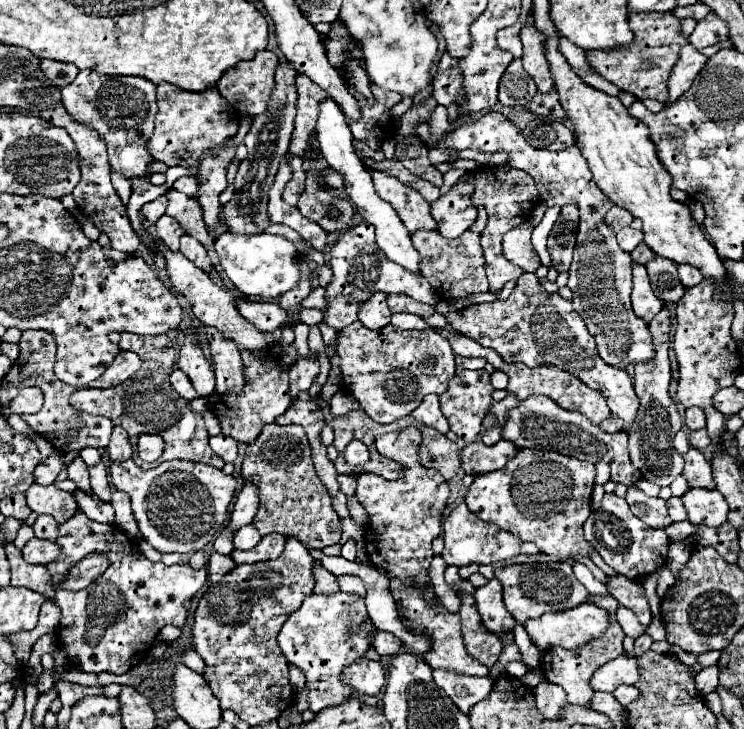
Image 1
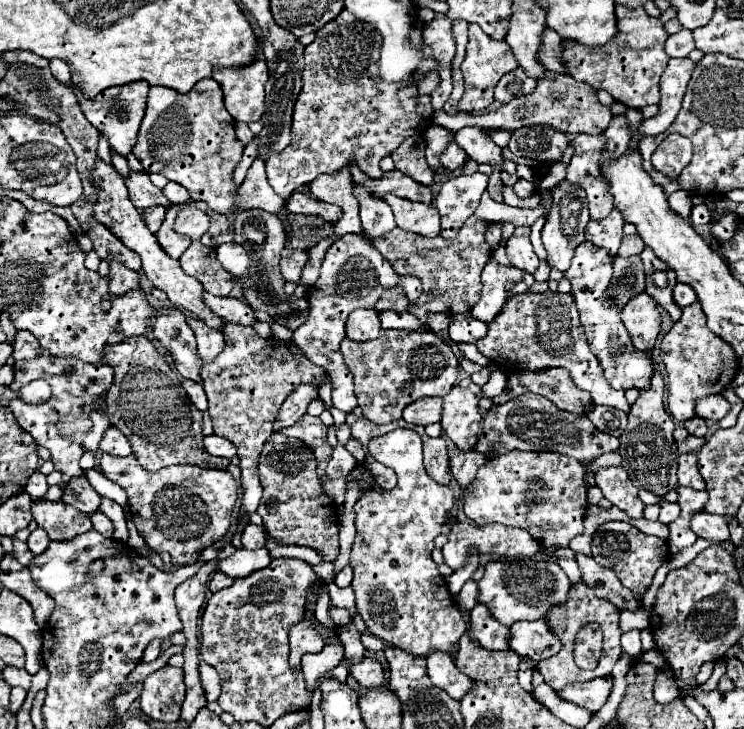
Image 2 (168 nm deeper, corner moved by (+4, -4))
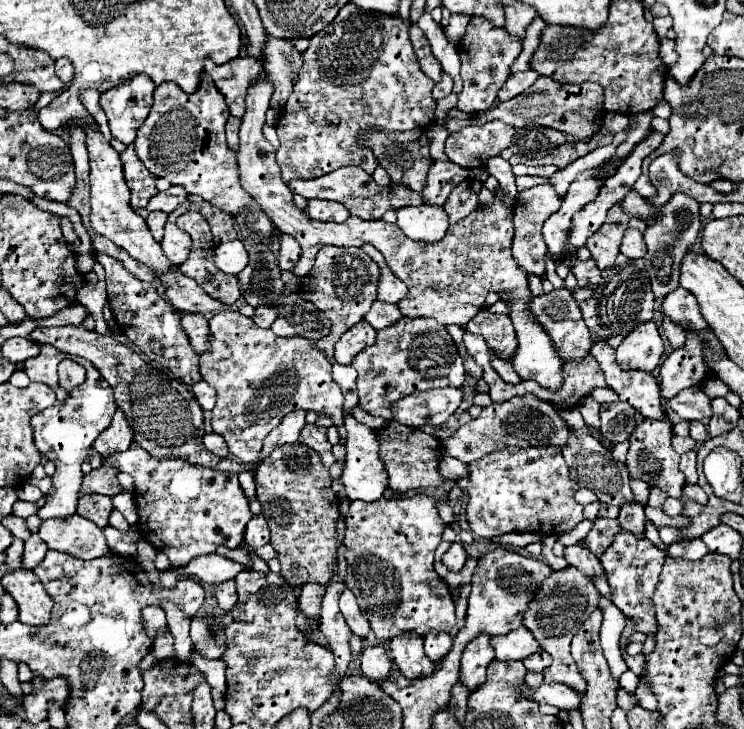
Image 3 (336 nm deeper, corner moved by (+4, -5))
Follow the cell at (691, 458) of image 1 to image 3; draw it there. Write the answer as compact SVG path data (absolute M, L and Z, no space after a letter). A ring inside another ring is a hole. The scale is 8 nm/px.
M694 450L682 454L682 458L680 458L680 470L684 472L688 484L696 484L698 482L698 474L696 474L696 452Z

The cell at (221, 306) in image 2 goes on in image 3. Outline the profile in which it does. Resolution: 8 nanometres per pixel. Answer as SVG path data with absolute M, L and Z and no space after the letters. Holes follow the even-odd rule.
M178 266L170 270L166 276L162 276L162 282L166 286L166 296L170 304L180 312L198 312L198 314L212 314L222 310L222 302L210 298L198 282L184 276Z

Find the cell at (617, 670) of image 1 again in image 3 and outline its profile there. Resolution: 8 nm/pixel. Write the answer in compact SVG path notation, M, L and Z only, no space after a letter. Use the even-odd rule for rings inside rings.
M542 684L540 688L532 690L530 686L524 688L524 692L538 704L552 704L560 710L578 710L582 694L572 690L566 684Z

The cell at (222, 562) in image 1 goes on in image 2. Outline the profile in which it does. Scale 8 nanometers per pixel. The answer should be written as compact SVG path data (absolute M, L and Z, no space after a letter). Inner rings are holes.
M216 571L216 573L212 575L210 583L208 583L208 589L210 589L210 593L216 593L216 591L220 591L220 589L230 587L232 581L234 581L234 579L230 579L230 577L226 577L224 573L218 573L218 571Z

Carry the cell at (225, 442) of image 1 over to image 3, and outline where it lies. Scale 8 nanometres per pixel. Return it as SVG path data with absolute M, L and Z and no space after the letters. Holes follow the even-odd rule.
M206 434L204 436L204 446L210 450L210 452L214 452L216 456L220 456L220 458L226 458L228 456L228 446L226 446L226 442L218 436L218 434Z

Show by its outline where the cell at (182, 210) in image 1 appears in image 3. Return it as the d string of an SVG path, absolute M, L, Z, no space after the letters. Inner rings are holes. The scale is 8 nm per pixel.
M132 144L120 154L120 158L122 158L122 166L124 166L126 184L128 184L130 192L132 192L130 206L132 206L134 210L146 208L148 202L150 202L150 198L152 198L154 194L158 194L154 174L150 174L150 172L146 170L146 166L140 162L140 158L136 156Z

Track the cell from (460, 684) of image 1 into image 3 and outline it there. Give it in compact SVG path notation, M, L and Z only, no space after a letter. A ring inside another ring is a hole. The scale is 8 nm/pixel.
M432 630L424 636L424 650L426 650L426 656L432 660L432 664L440 664L448 656L450 648L452 648L452 636L450 634Z

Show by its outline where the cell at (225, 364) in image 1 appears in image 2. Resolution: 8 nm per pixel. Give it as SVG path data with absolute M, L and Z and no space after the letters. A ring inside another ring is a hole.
M188 317L186 321L190 325L190 329L194 331L196 335L196 341L198 341L198 353L202 357L204 363L210 363L214 361L214 357L218 357L218 353L222 351L222 333L218 329L212 329L208 327L202 319L196 319L196 317Z

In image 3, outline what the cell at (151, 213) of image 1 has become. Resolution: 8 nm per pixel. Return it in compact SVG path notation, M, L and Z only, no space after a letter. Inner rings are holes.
M150 212L148 218L146 218L146 224L154 236L154 240L162 240L162 232L164 232L164 224L166 224L166 218L168 214L162 214L162 212Z

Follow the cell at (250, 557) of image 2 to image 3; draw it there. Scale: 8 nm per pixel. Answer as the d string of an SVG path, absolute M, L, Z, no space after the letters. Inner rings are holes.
M206 554L206 556L198 556L198 558L190 560L182 568L182 576L196 578L204 584L220 584L226 580L232 580L242 570L246 570L246 566L242 566L234 560L228 560L218 554Z

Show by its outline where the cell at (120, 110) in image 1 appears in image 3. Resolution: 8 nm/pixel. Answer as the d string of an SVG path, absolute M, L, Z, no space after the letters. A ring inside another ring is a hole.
M138 74L128 82L122 82L120 86L104 92L100 96L100 108L104 110L108 124L110 124L110 132L116 140L120 140L122 144L132 144L136 138L138 128L144 124L150 106L152 106L152 92L154 92L156 84L146 76L146 74Z

